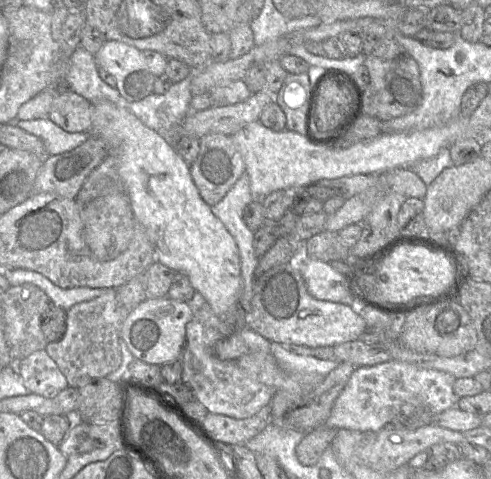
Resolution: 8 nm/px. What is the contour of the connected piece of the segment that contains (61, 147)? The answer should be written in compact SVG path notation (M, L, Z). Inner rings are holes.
M49 118L34 120L15 119L8 124L14 124L40 138L44 143L47 154L50 156L70 151L81 145L89 137L89 132L67 132Z

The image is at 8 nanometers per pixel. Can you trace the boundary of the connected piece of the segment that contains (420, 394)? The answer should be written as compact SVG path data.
M391 360L373 366L356 367L336 399L325 425L358 432L375 432L386 426L417 429L434 422L437 415L456 405L459 398L453 391L456 378L446 372L424 369L410 363Z

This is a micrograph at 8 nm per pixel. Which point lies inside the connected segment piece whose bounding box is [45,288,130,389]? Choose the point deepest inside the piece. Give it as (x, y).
(89, 349)

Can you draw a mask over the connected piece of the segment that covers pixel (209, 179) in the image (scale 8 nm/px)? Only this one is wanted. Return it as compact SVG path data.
M209 133L199 138L199 145L198 155L190 164L191 177L202 199L213 206L223 199L245 172L245 163L230 135Z

